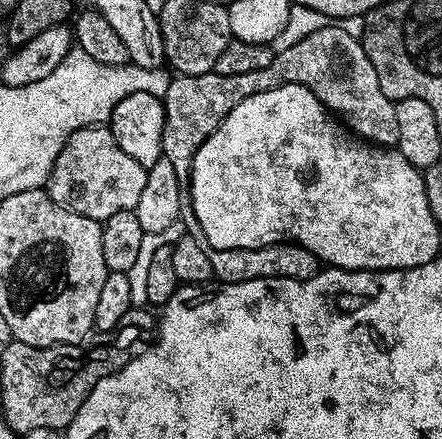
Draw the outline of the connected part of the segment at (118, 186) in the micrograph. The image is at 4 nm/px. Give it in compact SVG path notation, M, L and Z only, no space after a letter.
M105 125L85 126L72 132L60 156L56 156L56 164L44 189L56 204L103 223L108 216L116 216L116 212L137 207L140 192L144 192L146 172L147 167L136 164L136 160L116 144Z

